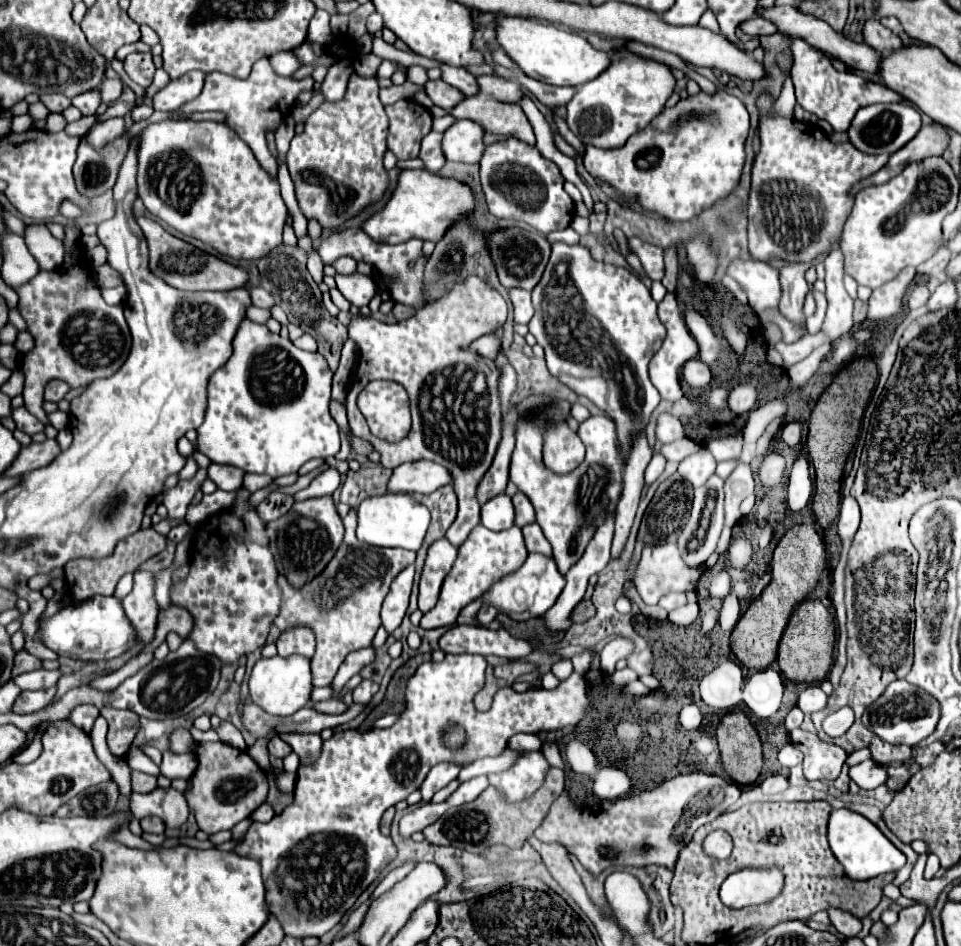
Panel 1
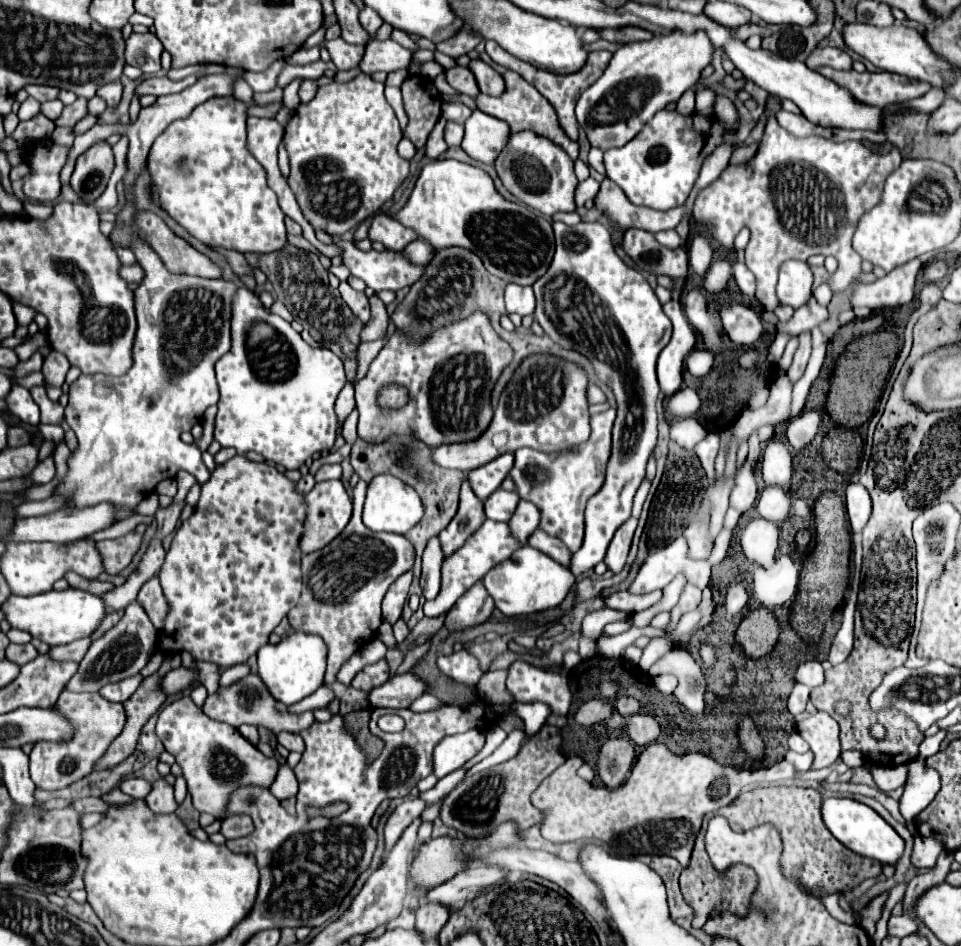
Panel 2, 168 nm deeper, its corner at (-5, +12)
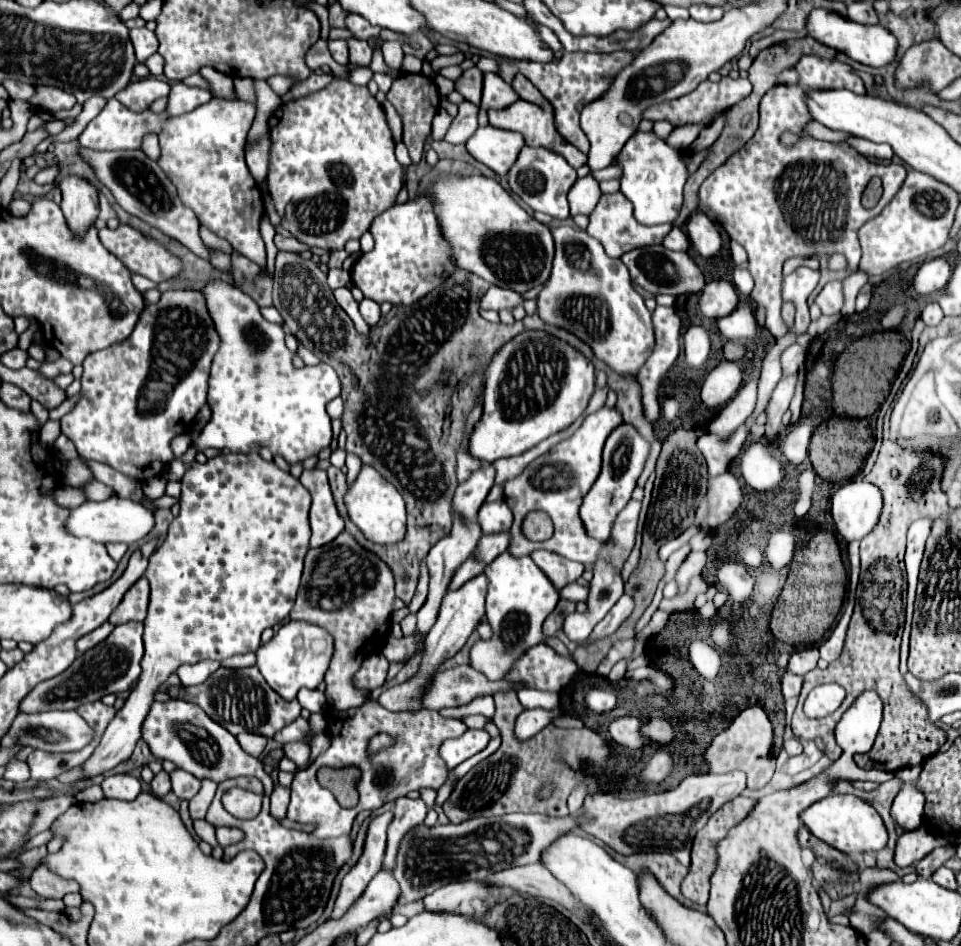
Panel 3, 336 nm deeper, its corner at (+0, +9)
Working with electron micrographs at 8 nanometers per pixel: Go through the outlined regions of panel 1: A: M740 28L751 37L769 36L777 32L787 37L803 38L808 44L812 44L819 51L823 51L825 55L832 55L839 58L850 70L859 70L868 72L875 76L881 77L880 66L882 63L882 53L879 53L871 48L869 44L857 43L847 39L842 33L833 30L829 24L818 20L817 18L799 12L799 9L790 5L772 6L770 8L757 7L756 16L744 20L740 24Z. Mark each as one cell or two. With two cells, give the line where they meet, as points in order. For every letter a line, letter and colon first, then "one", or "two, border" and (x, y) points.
A: two, border (756, 15), (769, 19), (778, 31)

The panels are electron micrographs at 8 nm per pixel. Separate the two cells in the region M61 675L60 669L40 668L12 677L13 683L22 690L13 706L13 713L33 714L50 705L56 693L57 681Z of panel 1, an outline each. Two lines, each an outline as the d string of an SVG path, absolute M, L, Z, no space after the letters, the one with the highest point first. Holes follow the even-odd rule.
M40 668L39 670L24 672L19 676L12 677L12 681L22 691L37 691L56 687L61 675L60 669L47 670L46 668Z
M56 687L37 691L21 691L13 706L14 714L33 714L50 705L56 693Z

